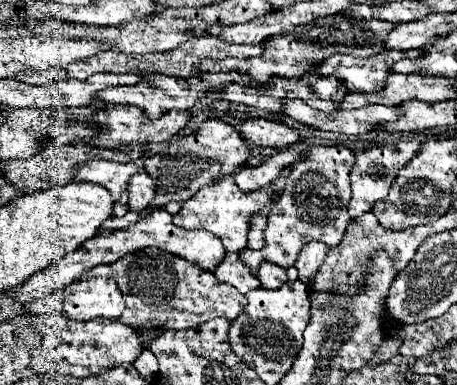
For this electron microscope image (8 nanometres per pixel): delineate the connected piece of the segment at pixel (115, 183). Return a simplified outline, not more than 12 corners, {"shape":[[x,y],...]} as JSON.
{"shape":[[92,159],[74,169],[74,181],[106,187],[122,205],[114,215],[124,215],[128,177],[142,167]]}

